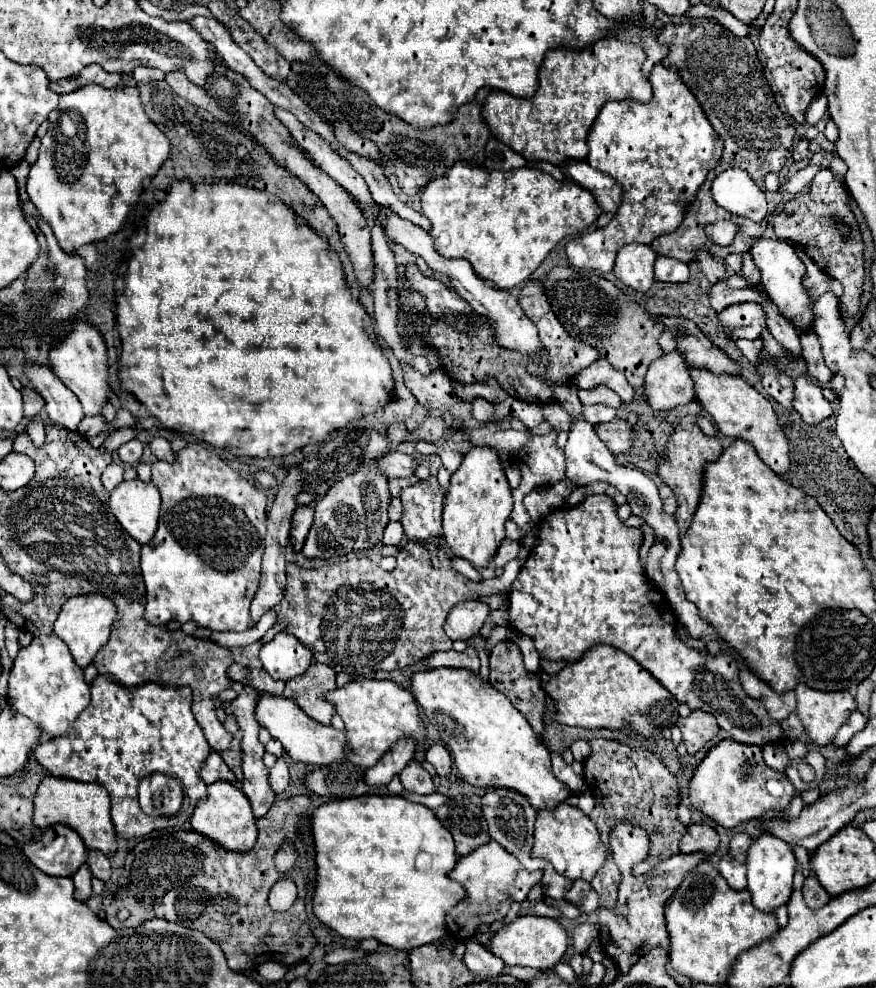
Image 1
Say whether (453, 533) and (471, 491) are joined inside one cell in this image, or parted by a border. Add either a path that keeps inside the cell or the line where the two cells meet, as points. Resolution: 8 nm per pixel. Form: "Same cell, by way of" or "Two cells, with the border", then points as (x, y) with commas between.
Same cell, by way of (463, 512)

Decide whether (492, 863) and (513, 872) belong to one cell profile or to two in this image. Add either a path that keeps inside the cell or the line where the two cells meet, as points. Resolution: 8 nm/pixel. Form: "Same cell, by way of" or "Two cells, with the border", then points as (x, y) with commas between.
Same cell, by way of (501, 871)

